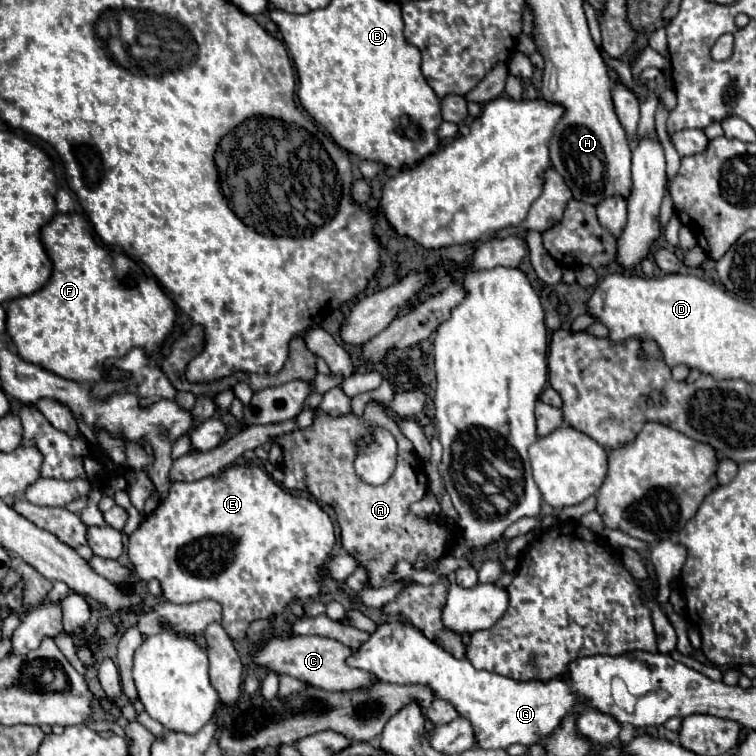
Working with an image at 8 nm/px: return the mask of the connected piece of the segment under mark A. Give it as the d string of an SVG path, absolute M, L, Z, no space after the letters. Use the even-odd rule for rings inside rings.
M313 390L303 404L315 412L311 426L305 430L293 430L273 440L283 450L283 486L289 490L307 490L315 498L335 508L343 548L369 570L369 584L373 588L383 586L387 574L393 570L399 558L413 562L419 552L427 552L431 560L441 558L441 554L447 552L449 534L429 518L407 516L409 504L421 500L428 489L426 472L423 472L423 464L419 462L411 440L399 430L397 422L387 416L385 410L381 410L377 402L369 402L365 406L363 418L355 418L353 414L329 418L319 408L321 398L323 396ZM375 426L387 428L397 438L397 468L389 482L381 486L369 486L361 482L353 470L353 458L357 450L355 440L367 432L373 432Z

